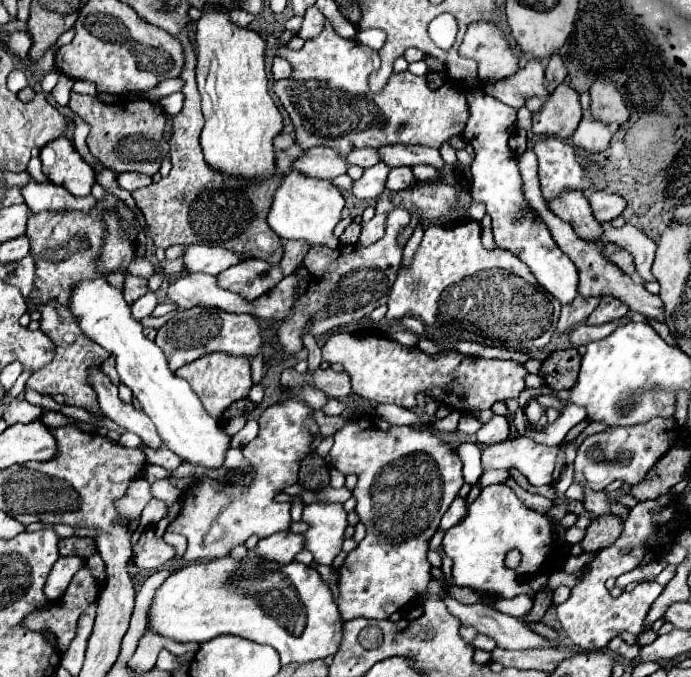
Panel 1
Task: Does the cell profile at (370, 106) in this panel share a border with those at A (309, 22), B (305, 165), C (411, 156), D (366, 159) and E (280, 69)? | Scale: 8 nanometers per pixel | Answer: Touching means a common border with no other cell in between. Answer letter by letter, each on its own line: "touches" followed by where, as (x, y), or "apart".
A: touches (319, 32)
B: touches (328, 147)
C: touches (409, 144)
D: touches (363, 147)
E: touches (289, 63)

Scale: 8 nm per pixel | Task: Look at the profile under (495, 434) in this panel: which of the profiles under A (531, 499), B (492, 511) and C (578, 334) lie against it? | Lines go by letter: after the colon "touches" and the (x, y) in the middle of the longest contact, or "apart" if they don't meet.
A: apart
B: apart
C: apart

